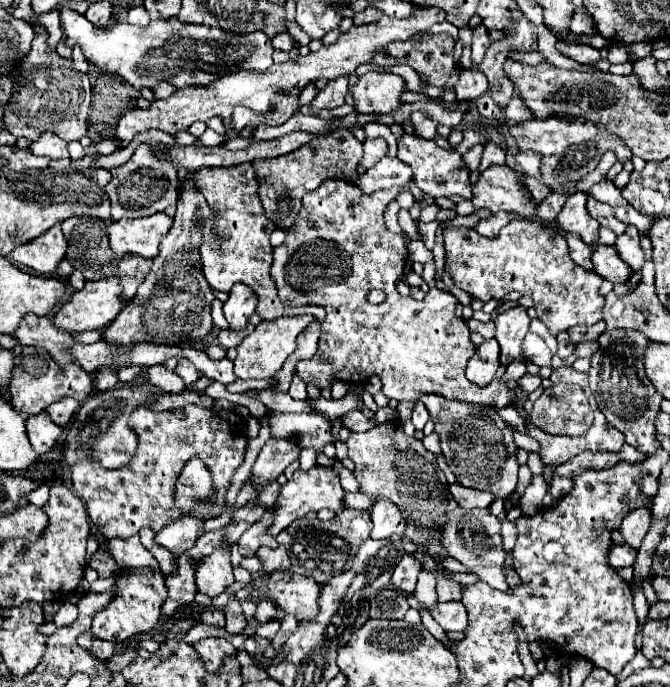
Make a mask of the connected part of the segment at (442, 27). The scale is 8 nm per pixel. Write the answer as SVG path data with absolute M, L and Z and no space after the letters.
M446 20L436 24L436 26L432 26L432 28L428 28L428 30L424 30L424 34L438 34L438 32L448 32L453 38L458 38L457 27Z

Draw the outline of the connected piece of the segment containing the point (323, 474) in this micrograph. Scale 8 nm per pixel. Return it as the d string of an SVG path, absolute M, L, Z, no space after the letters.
M314 466L308 472L298 470L278 492L278 500L274 504L274 522L270 526L270 534L276 536L278 532L282 532L290 522L304 518L308 512L318 512L322 508L328 508L332 512L338 512L342 508L342 498L344 498L344 490L340 486L340 478L336 474L334 468L322 468L322 466Z

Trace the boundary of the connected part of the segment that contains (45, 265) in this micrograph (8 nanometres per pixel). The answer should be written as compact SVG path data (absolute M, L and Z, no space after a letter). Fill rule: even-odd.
M52 226L42 236L14 248L10 252L10 260L14 266L28 266L32 272L40 276L50 276L56 272L58 264L66 256L68 242L64 238L64 232L60 226Z

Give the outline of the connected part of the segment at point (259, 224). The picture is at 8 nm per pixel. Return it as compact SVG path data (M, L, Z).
M250 162L230 166L230 168L202 168L192 174L194 182L202 182L200 192L204 194L206 202L218 210L218 218L214 224L214 230L202 240L198 252L200 252L200 264L202 274L206 282L210 282L212 290L228 292L236 282L242 282L250 286L258 294L258 308L256 314L262 320L274 320L280 316L298 316L298 314L312 314L314 306L284 306L278 298L278 290L274 288L274 280L270 276L272 266L272 244L270 234L276 228L274 222L270 222L264 216L264 210L260 206L258 198L258 182L254 176L254 168Z

